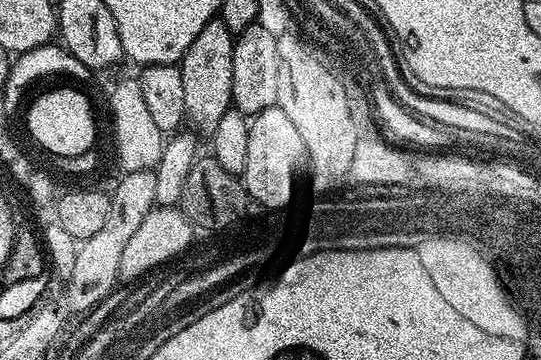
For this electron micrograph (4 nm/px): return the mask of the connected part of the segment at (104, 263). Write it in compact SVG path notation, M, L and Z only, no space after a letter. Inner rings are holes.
M143 169L124 173L121 178L116 185L116 190L111 190L109 215L103 220L103 226L93 236L79 242L74 271L71 272L66 284L68 305L76 313L87 314L113 291L118 281L116 264L120 262L122 247L126 247L126 242L134 236L134 231L138 231L142 219L146 219L148 212L156 205L154 195L156 175L153 170Z

